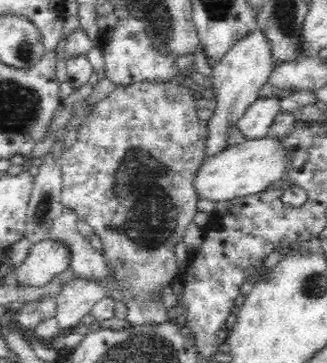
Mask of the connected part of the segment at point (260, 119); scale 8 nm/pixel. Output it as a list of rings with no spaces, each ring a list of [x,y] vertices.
[[[258,98],[248,106],[246,113],[240,118],[240,131],[246,139],[266,137],[270,125],[279,113],[279,99]]]

